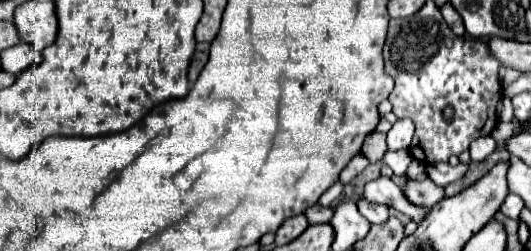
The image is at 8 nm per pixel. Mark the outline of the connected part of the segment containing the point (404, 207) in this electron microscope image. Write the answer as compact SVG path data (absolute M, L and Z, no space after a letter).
M381 176L377 180L367 182L365 190L363 190L363 198L369 202L377 202L377 204L385 204L389 208L395 208L401 214L409 216L413 222L421 222L429 212L429 208L421 208L421 206L411 204L403 196L401 188L397 184L393 184L391 178L387 178L387 176Z

